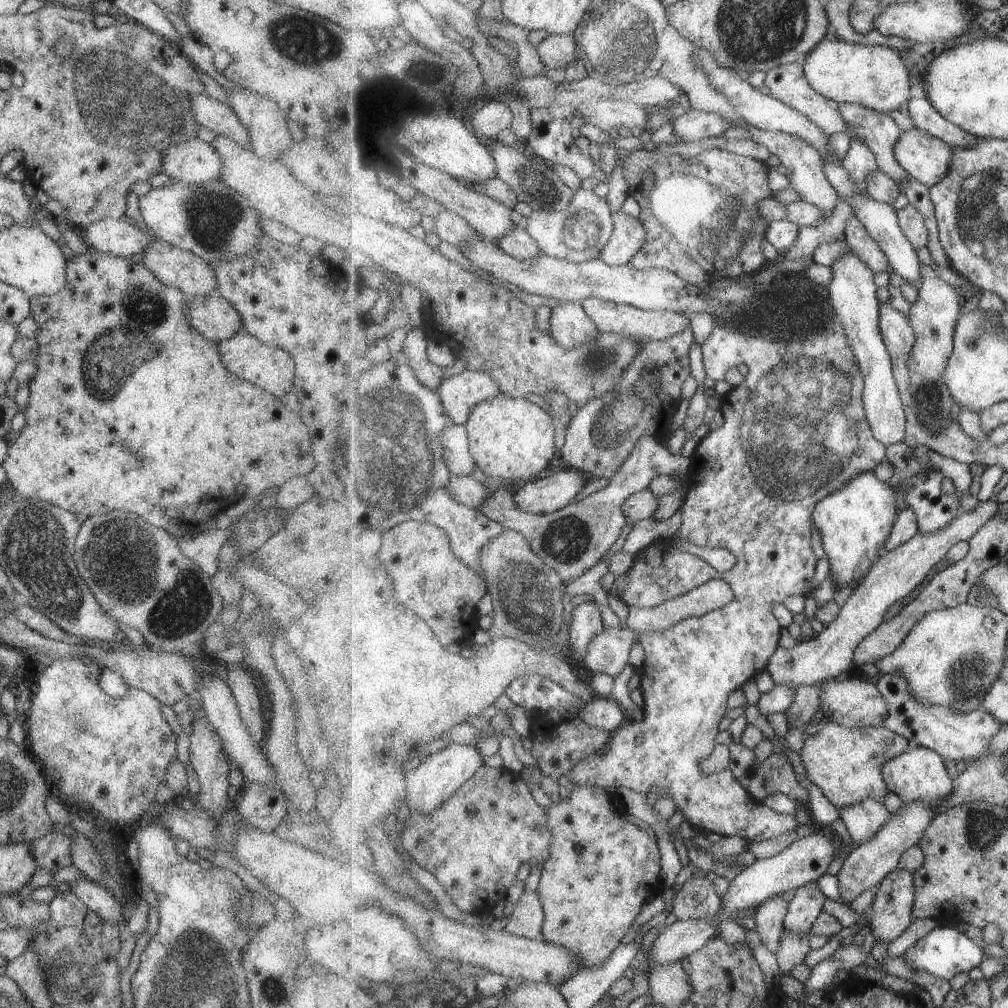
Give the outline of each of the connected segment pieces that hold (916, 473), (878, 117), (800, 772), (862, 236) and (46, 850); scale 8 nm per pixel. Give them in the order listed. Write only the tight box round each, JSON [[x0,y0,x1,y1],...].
[[886,442,940,512],[840,103,911,182],[786,748,840,829],[845,217,891,273],[29,831,72,873]]

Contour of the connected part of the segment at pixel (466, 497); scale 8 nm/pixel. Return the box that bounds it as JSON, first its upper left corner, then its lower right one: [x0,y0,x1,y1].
[447,475,493,511]

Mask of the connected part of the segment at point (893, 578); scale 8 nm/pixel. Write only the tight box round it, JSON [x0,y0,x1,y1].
[767,500,997,691]

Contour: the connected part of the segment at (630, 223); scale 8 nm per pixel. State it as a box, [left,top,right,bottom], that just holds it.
[600,210,646,266]

